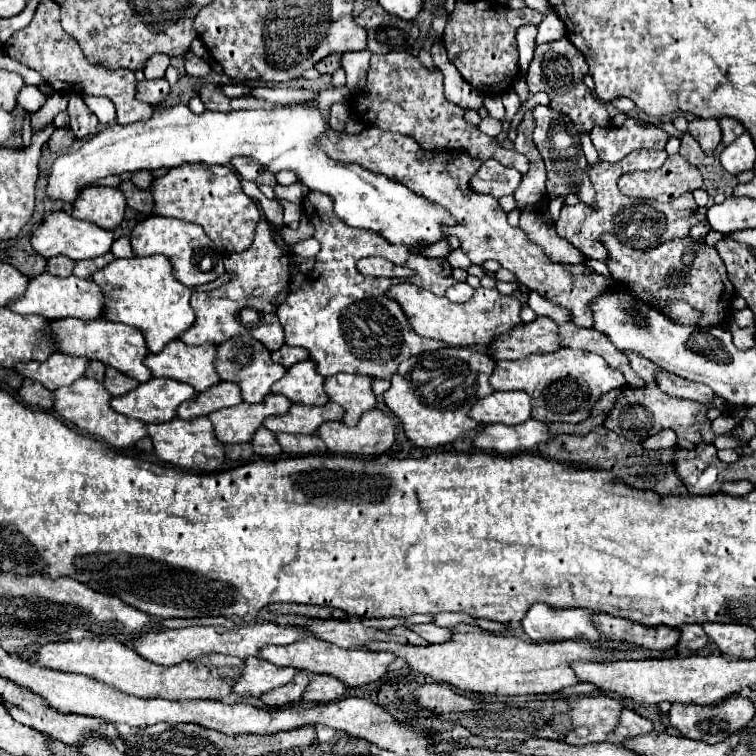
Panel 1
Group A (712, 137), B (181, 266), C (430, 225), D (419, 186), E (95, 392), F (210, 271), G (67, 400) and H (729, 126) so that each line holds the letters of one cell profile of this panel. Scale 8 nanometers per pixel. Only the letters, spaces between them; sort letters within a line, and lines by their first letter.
A
B F
C
D
E G
H

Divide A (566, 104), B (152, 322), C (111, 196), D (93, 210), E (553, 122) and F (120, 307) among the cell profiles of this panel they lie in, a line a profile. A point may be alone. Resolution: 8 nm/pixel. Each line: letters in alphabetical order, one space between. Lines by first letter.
A
B F
C D
E

